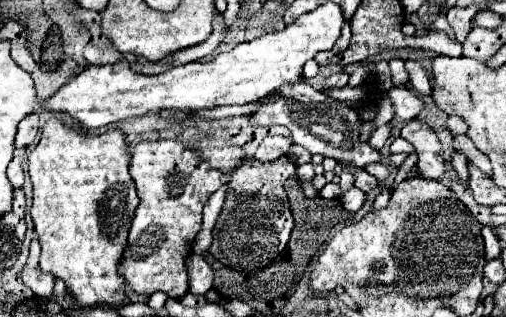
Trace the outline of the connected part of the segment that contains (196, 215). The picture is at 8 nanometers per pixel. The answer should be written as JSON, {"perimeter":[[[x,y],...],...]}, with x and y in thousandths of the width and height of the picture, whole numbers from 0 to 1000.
{"perimeter":[[[346,442],[275,448],[263,473],[255,536],[279,637],[259,707],[239,864],[275,927],[298,934],[318,915],[334,940],[358,940],[374,915],[366,820],[397,719],[401,650],[413,637],[413,618],[445,580],[445,555]]]}

